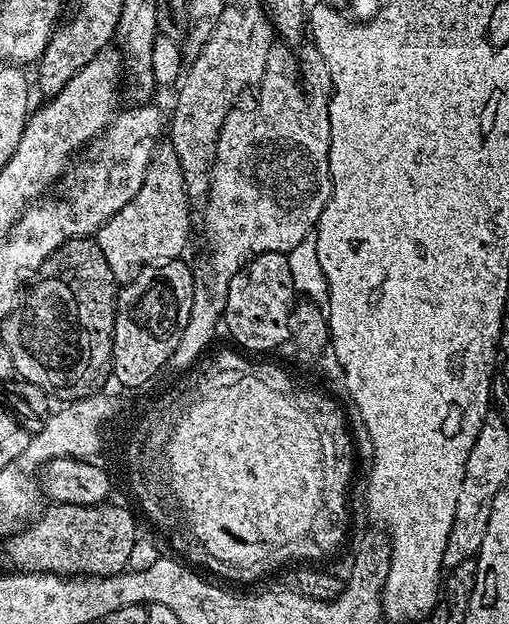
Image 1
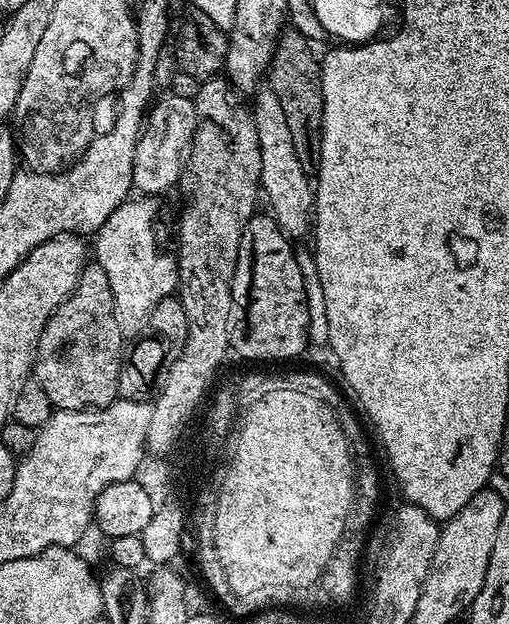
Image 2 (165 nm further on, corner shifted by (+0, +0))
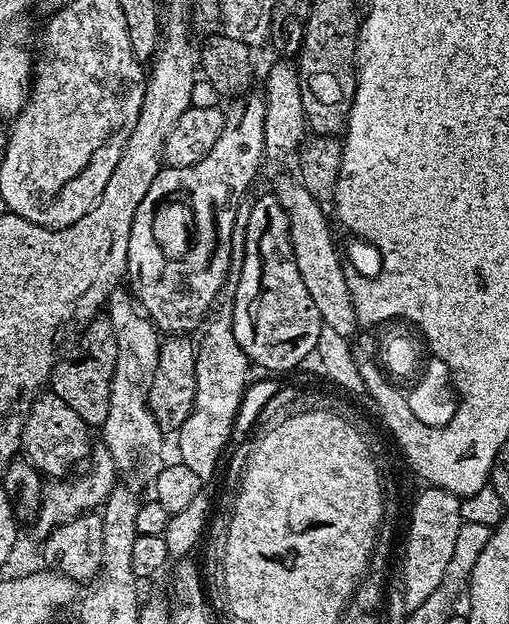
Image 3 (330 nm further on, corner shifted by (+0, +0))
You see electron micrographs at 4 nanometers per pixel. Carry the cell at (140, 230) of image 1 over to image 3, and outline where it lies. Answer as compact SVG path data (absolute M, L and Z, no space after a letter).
M112 291L106 301L107 308L106 319L116 339L116 351L112 366L110 414L106 414L106 422L102 426L102 444L108 449L121 477L129 476L140 484L151 485L166 463L165 457L160 457L166 436L160 431L158 422L154 422L154 414L148 405L148 392L154 386L154 374L158 370L162 336L156 325L144 315L131 291Z

